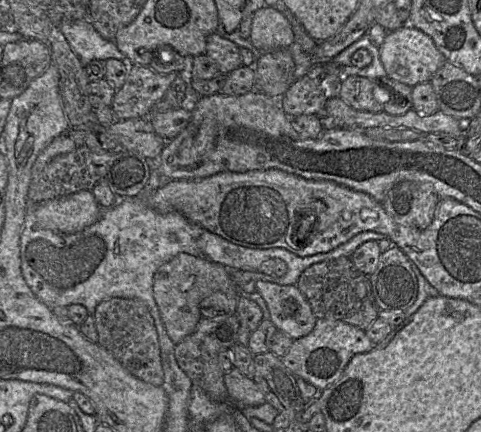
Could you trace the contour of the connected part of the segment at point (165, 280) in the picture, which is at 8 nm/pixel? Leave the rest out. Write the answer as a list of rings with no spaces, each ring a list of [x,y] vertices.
[[[179,253],[156,270],[153,279],[153,297],[167,335],[174,344],[178,344],[195,330],[202,318],[200,303],[203,299],[217,291],[229,296],[242,295],[232,281],[229,270],[235,269],[227,269],[207,258],[187,253]]]

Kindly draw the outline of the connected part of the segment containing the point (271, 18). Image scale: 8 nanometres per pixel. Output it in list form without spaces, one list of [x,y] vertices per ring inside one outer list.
[[[263,6],[252,15],[249,40],[256,51],[288,48],[294,41],[290,22],[272,6]]]

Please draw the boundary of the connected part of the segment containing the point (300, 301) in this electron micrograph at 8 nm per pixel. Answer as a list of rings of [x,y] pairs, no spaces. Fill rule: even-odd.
[[[256,280],[255,291],[265,301],[270,321],[277,330],[293,340],[307,336],[313,330],[317,318],[296,285]]]

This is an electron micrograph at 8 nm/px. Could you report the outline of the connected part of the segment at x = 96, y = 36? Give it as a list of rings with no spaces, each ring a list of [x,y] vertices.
[[[63,19],[59,29],[83,67],[92,60],[126,61],[115,41],[103,38],[89,19]]]

